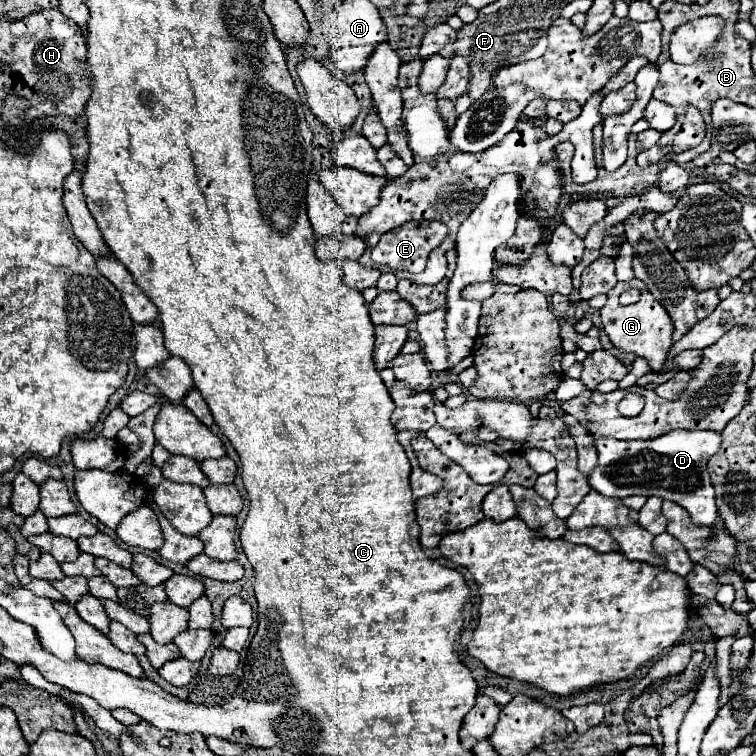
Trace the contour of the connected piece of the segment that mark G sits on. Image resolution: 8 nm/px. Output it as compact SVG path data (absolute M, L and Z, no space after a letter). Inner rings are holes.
M633 278L629 282L617 282L617 286L607 292L607 304L601 308L601 322L603 322L605 334L611 338L611 342L617 348L621 348L623 352L633 352L635 356L647 358L653 372L661 370L663 362L667 360L669 346L673 344L673 338L671 338L673 324L671 324L671 318L669 318L667 310L653 298L651 292L647 292L647 288L641 280ZM627 288L639 288L641 290L641 300L637 304L631 304L631 306L621 306L619 304L619 294Z

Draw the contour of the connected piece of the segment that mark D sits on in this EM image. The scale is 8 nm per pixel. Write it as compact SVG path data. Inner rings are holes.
M671 430L653 440L615 440L595 438L599 454L597 470L589 476L593 490L603 496L625 498L633 494L659 496L683 506L695 526L709 526L717 522L715 490L709 480L707 460L719 450L721 434L709 430Z

